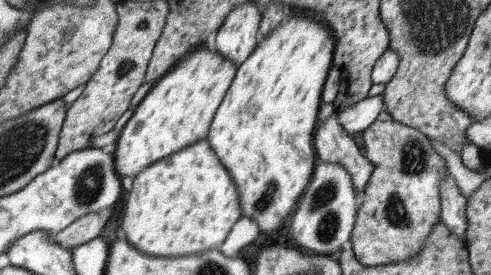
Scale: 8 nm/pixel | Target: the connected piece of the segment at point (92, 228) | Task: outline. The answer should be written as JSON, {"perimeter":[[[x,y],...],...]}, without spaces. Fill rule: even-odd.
{"perimeter":[[[112,206],[109,210],[98,212],[98,214],[82,216],[82,218],[75,220],[72,225],[54,236],[52,240],[68,250],[94,240],[104,230],[109,216],[114,213],[114,208],[115,206]]]}

